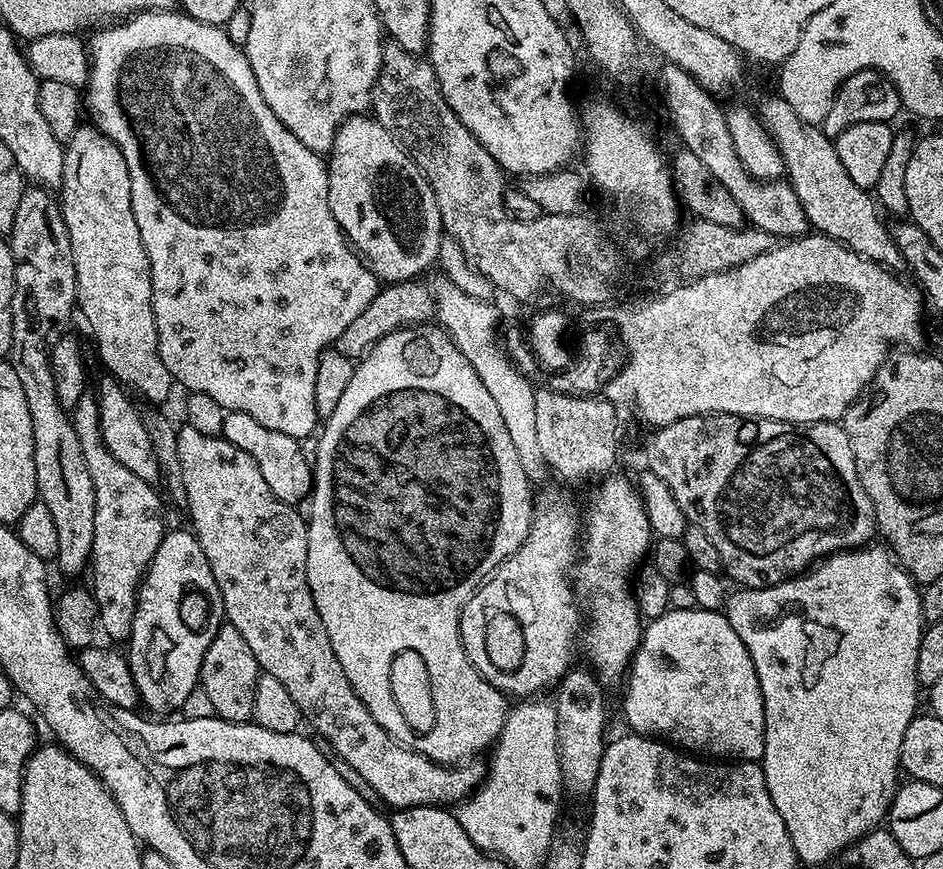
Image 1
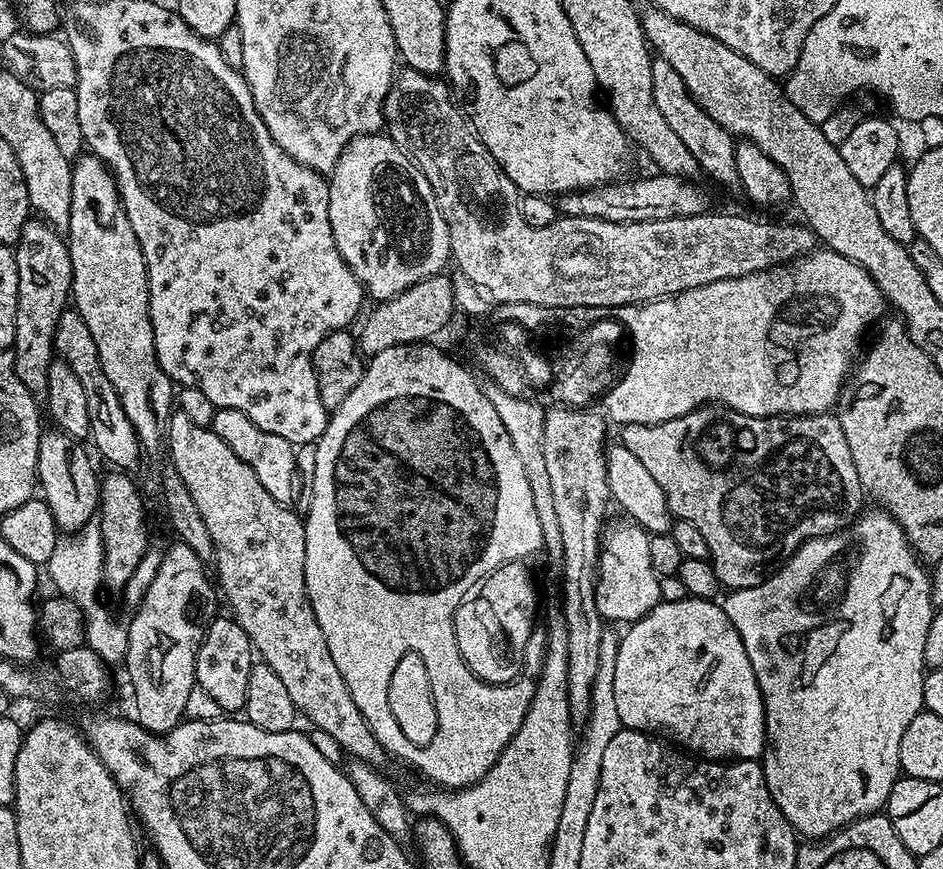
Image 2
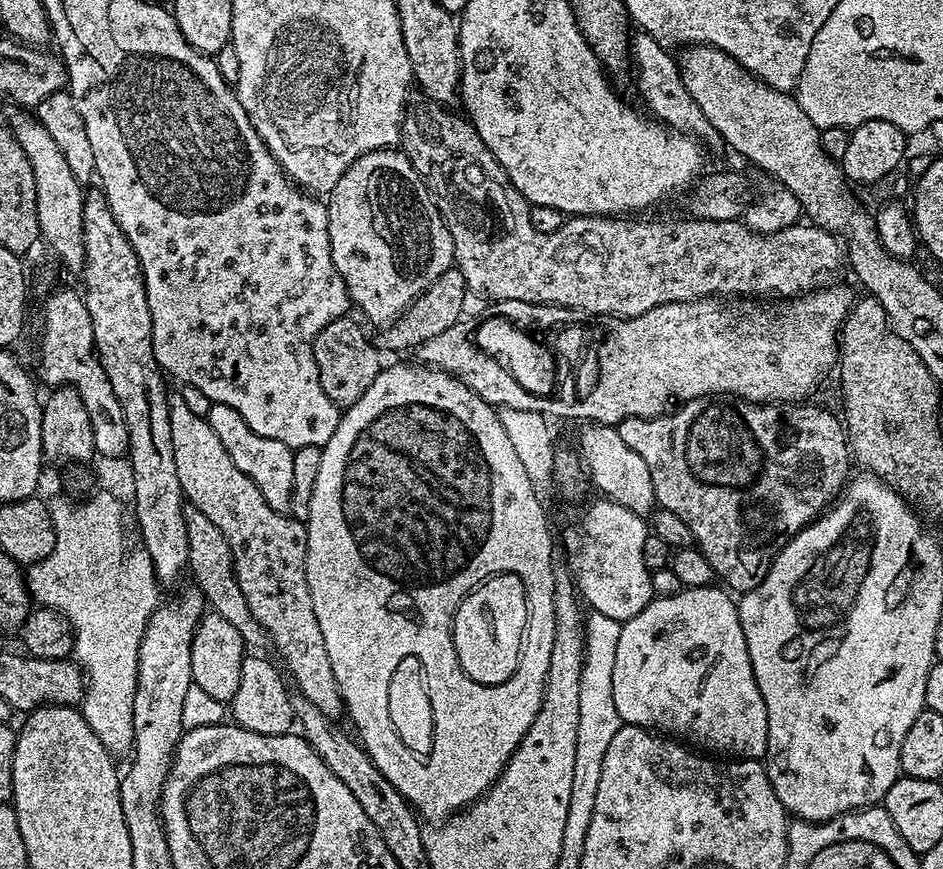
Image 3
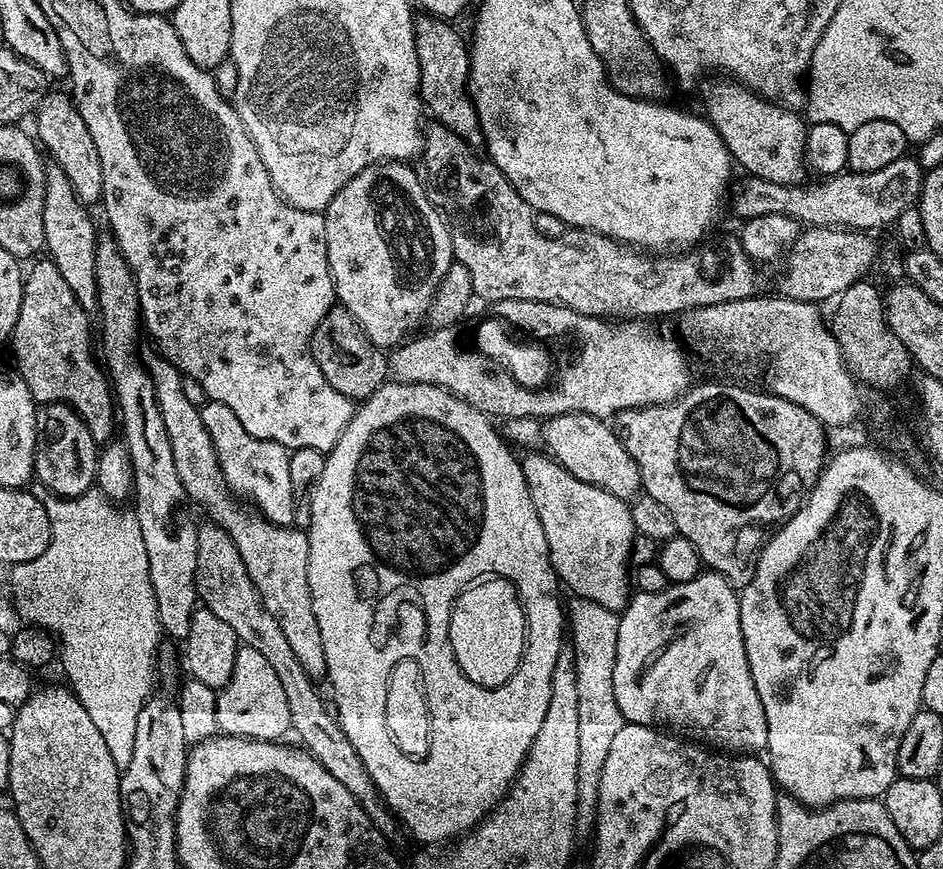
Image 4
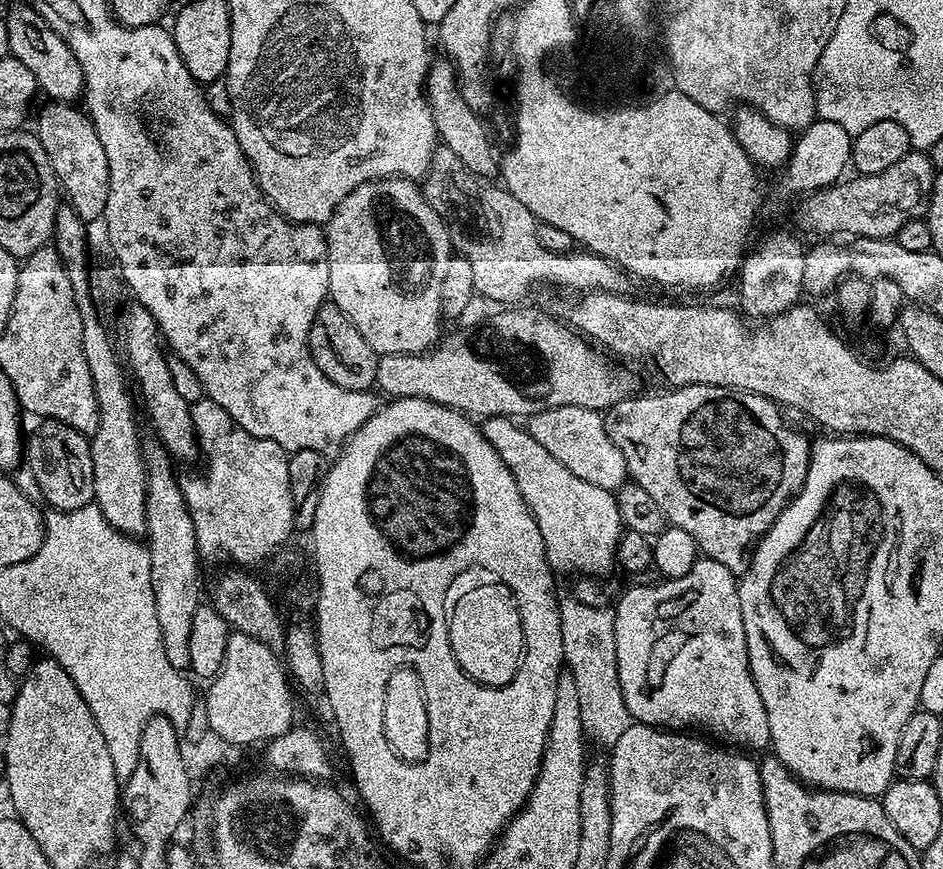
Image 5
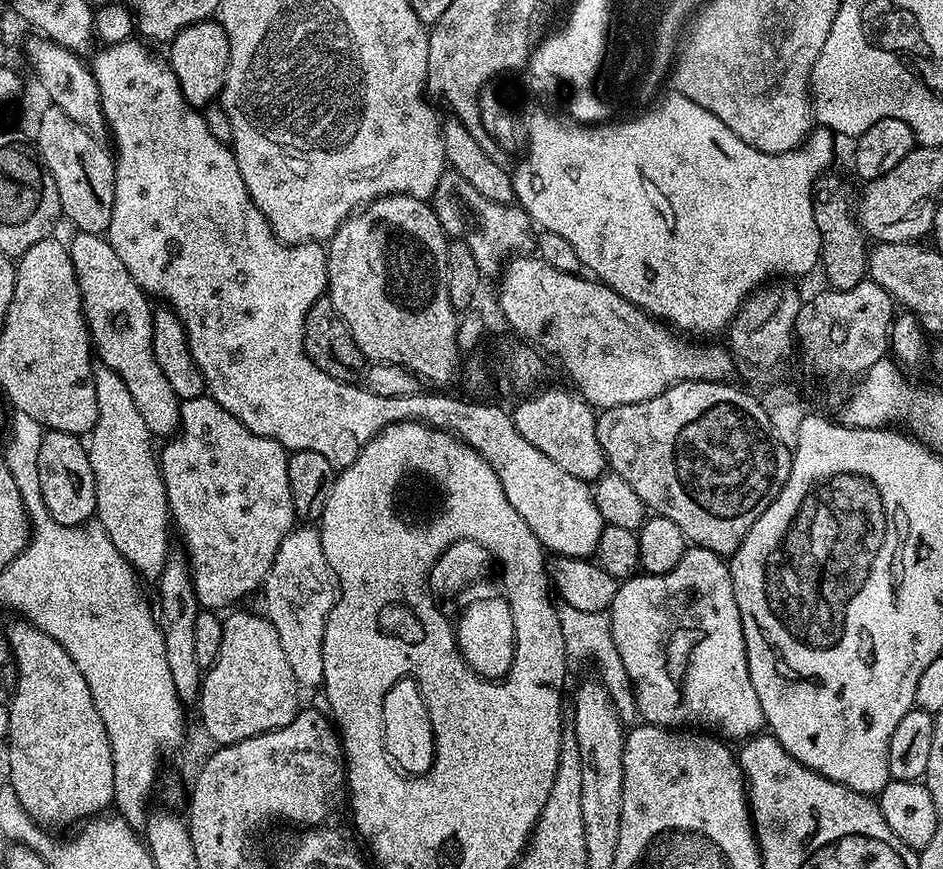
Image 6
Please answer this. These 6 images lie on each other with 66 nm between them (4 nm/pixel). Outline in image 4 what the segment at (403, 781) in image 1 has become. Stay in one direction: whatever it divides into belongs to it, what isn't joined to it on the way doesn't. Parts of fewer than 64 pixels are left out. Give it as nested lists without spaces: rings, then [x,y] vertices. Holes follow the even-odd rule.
[[[145,355],[142,363],[154,382],[158,410],[162,414],[162,422],[166,424],[166,435],[170,437],[170,450],[174,450],[174,466],[178,470],[178,478],[182,478],[182,486],[189,501],[193,505],[201,504],[208,511],[207,519],[230,536],[265,610],[276,616],[298,662],[310,677],[323,677],[326,673],[326,650],[322,650],[322,634],[318,630],[318,618],[314,618],[312,609],[308,581],[307,531],[295,526],[272,524],[237,499],[224,480],[220,463],[214,454],[214,446],[210,442],[210,434],[206,434],[206,426],[202,426],[198,405],[186,398],[185,377],[181,376],[166,357],[151,355]]]

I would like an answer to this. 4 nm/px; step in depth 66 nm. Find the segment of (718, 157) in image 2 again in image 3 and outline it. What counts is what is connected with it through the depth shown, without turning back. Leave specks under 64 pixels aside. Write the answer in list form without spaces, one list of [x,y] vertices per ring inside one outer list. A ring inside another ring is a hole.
[[[640,30],[637,33],[630,40],[630,60],[633,65],[636,63],[636,88],[640,91],[641,98],[648,103],[647,111],[675,131],[687,132],[689,136],[699,140],[705,149],[723,149],[725,143],[718,130],[714,130],[714,126],[706,122],[706,114],[702,114],[702,110],[698,110],[698,102],[690,98],[690,90],[686,90],[684,85],[677,57],[672,57],[668,53],[671,51],[649,32]]]

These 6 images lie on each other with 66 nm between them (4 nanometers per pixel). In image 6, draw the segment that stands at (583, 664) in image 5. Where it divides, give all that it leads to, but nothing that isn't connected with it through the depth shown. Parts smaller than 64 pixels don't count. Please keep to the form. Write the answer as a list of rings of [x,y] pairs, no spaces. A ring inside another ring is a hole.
[[[565,603],[557,605],[559,626],[562,627],[562,638],[565,657],[574,660],[588,660],[595,662],[600,681],[607,688],[607,692],[614,702],[620,723],[628,726],[637,719],[636,697],[631,688],[631,680],[626,674],[626,668],[619,657],[618,648],[614,644],[611,617],[607,613],[582,612]],[[633,719],[633,720],[632,720]],[[632,720],[632,721],[631,721]]]

